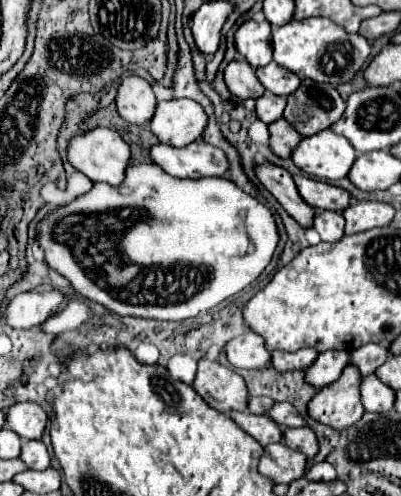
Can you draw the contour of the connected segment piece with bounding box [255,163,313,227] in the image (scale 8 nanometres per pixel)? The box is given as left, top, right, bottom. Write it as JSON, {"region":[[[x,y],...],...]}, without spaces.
{"region":[[[259,163],[255,167],[255,175],[261,181],[261,185],[281,203],[281,207],[301,227],[311,227],[313,225],[313,207],[309,207],[301,199],[289,171],[285,171],[283,167],[277,167],[273,163]]]}

